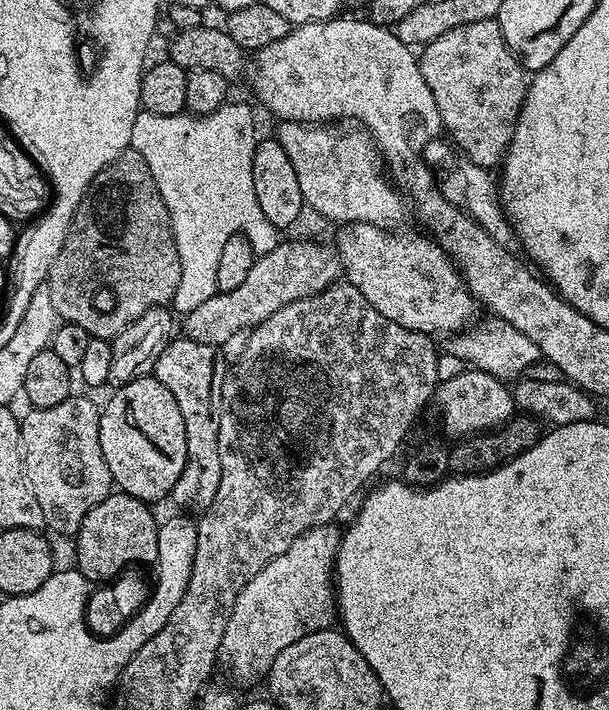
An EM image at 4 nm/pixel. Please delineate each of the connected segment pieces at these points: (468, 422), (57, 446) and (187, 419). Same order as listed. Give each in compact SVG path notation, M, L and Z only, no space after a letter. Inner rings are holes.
M460 370L457 376L441 379L434 393L435 403L440 403L440 420L452 438L460 438L465 434L487 432L499 428L507 420L512 419L517 411L512 399L512 388L498 378L485 372Z
M72 394L49 409L28 410L20 420L24 475L42 506L45 525L68 538L75 537L82 518L113 491L112 475L98 442L100 408L84 396Z
M187 338L169 340L156 360L155 378L162 382L162 386L166 386L166 390L170 390L170 394L174 394L174 402L178 402L178 410L182 410L182 423L186 425L186 466L182 466L182 474L178 474L178 482L174 482L170 500L180 507L177 509L188 514L203 514L208 509L210 502L214 502L214 494L218 494L218 482L222 478L222 462L218 458L218 422L220 395L226 375L226 364L223 362L217 345L194 342Z

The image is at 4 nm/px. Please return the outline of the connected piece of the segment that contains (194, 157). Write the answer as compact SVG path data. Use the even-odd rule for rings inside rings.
M225 102L221 108L205 116L167 116L141 110L134 118L130 147L146 158L146 166L150 166L150 174L172 219L174 242L182 262L182 279L178 282L171 307L177 313L180 311L180 314L187 314L197 306L202 306L206 298L216 295L218 260L222 257L223 246L232 236L244 236L256 254L274 250L274 246L278 246L282 239L281 229L276 228L274 222L266 218L266 214L262 214L262 206L258 206L258 194L254 194L254 150L258 143L256 116L250 105L232 103Z

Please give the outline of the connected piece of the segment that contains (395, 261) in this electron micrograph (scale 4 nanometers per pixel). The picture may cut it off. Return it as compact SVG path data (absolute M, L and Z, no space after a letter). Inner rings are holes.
M345 224L334 239L334 247L340 255L343 275L347 283L360 291L362 298L390 322L406 326L406 330L437 334L457 334L473 323L472 315L478 309L478 301L460 274L460 269L451 256L447 256L440 245L422 236L407 236L401 230L380 228L376 224Z

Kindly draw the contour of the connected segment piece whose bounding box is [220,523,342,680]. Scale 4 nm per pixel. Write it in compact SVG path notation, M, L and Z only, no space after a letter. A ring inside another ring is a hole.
M335 523L323 524L303 532L278 558L266 562L238 594L226 634L220 643L222 660L228 663L236 680L256 680L267 677L272 660L286 646L306 638L306 634L332 628L338 620L338 601L334 589L336 551L341 529Z

